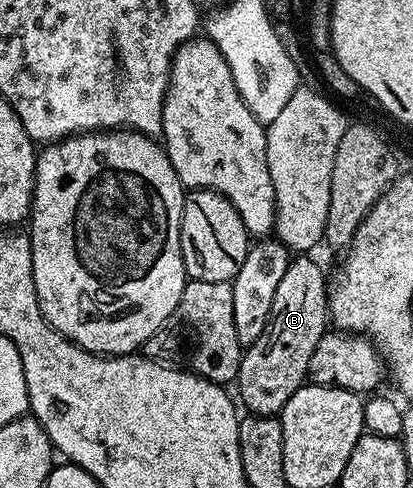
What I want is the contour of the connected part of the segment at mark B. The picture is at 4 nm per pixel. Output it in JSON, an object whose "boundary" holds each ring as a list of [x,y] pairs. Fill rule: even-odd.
{"boundary":[[[298,254],[293,257],[284,270],[284,278],[276,285],[276,294],[272,298],[272,310],[268,322],[264,326],[264,334],[256,338],[242,353],[240,370],[236,387],[237,399],[242,399],[241,407],[247,413],[256,416],[278,416],[282,408],[296,394],[296,390],[307,383],[308,361],[312,358],[320,338],[328,331],[328,276],[322,273],[322,268],[309,255]]]}

